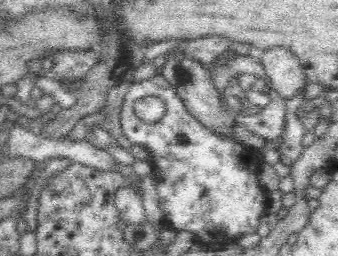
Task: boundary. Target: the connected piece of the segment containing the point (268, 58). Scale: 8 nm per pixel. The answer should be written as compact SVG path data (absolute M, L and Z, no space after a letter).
M267 48L262 57L263 73L269 76L272 87L284 100L301 94L309 83L301 63L290 50Z

